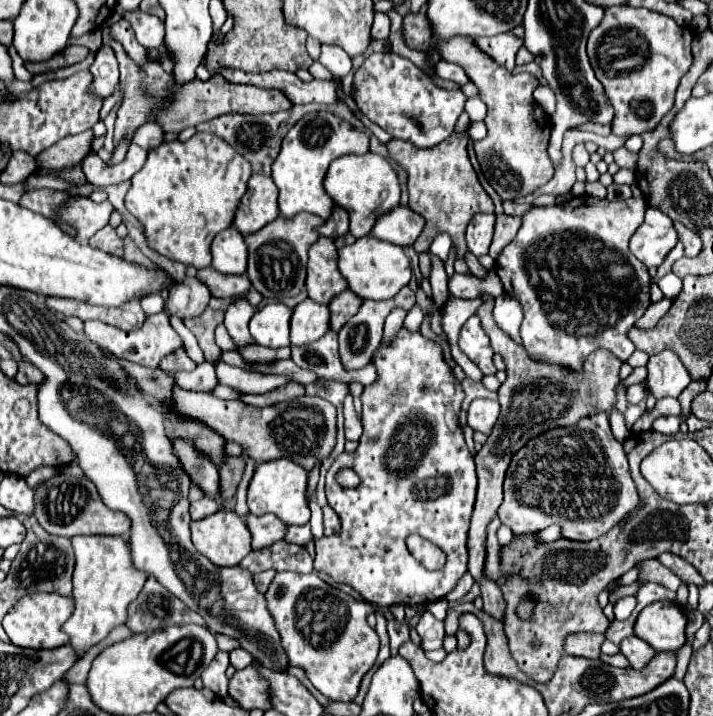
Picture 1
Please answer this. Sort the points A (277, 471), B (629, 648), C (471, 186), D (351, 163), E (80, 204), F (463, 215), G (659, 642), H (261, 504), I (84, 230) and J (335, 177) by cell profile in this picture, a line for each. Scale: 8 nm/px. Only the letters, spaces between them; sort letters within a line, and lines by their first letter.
A H
B
C F
D J
E I
G

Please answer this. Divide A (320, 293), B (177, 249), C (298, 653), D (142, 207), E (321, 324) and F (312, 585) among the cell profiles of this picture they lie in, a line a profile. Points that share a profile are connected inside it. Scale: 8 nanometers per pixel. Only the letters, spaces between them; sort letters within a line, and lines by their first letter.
A
B D
C F
E

